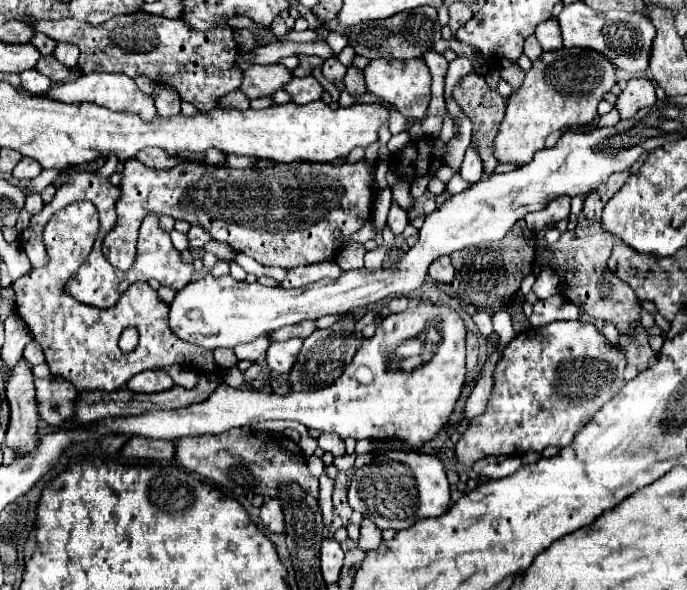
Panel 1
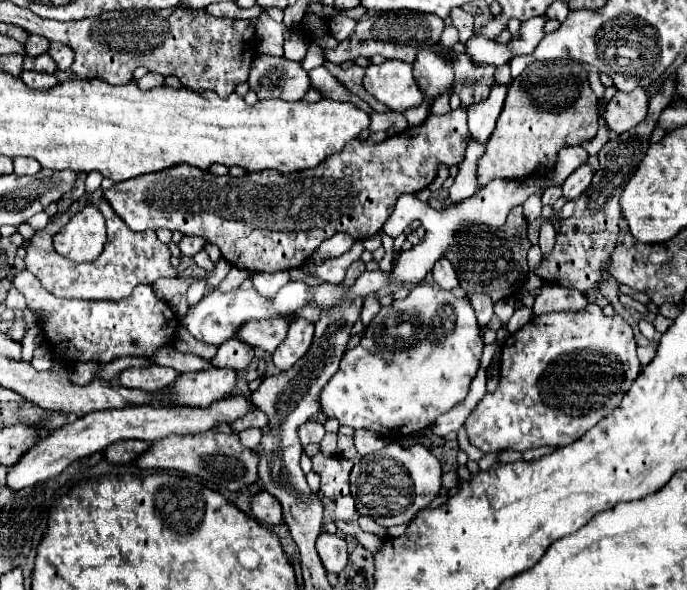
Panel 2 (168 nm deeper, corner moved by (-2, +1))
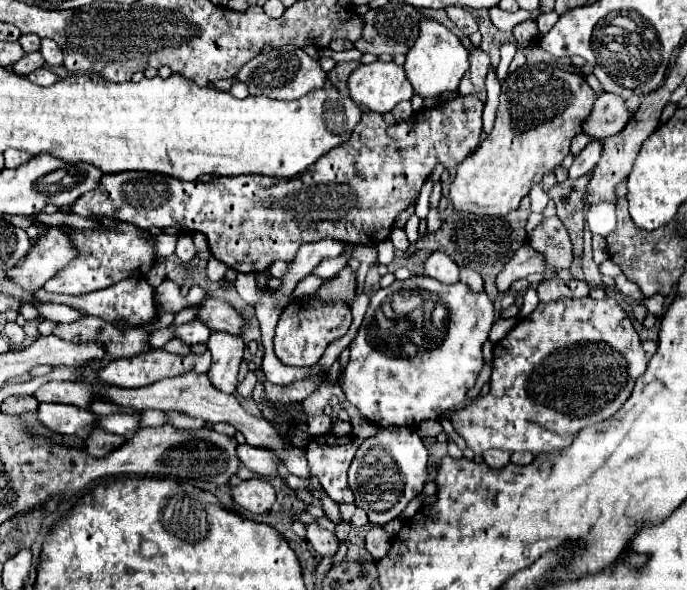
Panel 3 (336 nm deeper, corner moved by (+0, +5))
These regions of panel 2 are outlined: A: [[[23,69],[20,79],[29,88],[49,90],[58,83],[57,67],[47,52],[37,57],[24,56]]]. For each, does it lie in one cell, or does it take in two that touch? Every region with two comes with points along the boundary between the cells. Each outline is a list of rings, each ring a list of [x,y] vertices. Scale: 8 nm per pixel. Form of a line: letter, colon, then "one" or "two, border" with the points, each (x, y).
A: two, border (23, 70), (39, 71), (55, 74)

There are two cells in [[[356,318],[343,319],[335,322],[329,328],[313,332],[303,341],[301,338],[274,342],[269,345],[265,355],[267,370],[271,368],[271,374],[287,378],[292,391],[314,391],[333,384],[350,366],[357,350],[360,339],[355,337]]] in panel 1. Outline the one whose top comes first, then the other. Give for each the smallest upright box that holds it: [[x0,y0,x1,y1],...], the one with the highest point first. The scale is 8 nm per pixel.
[[287,317,361,392],[265,338,303,378]]

